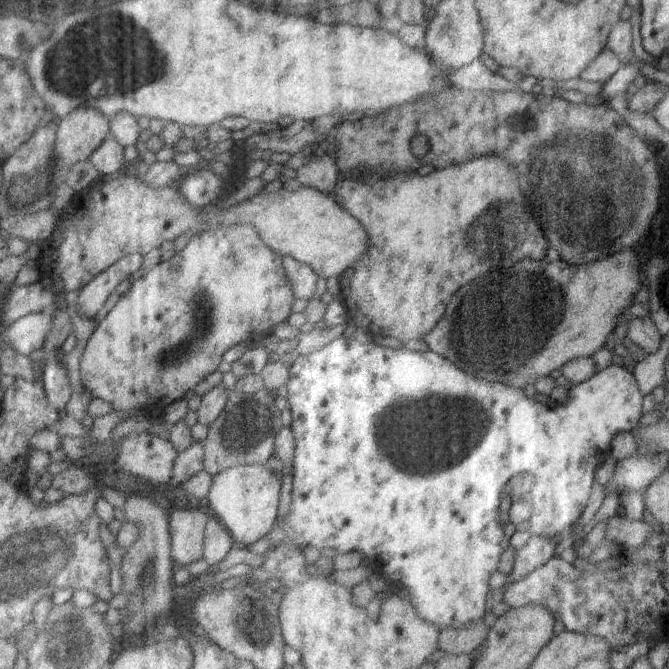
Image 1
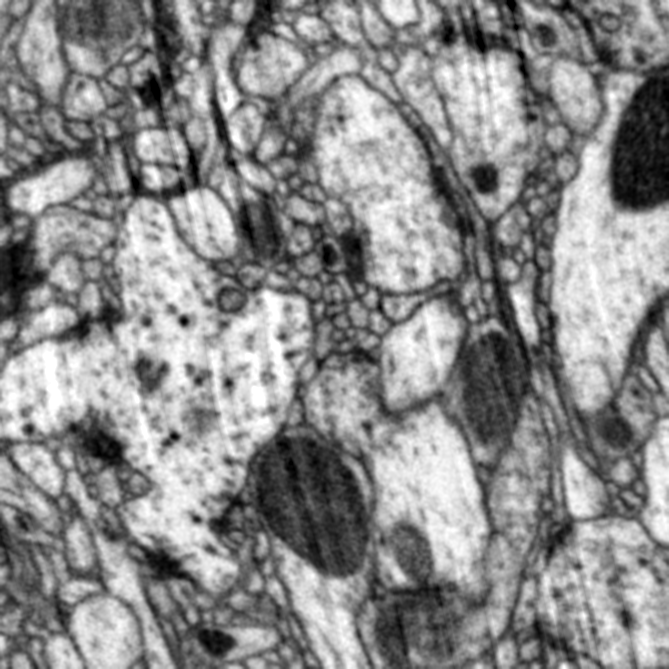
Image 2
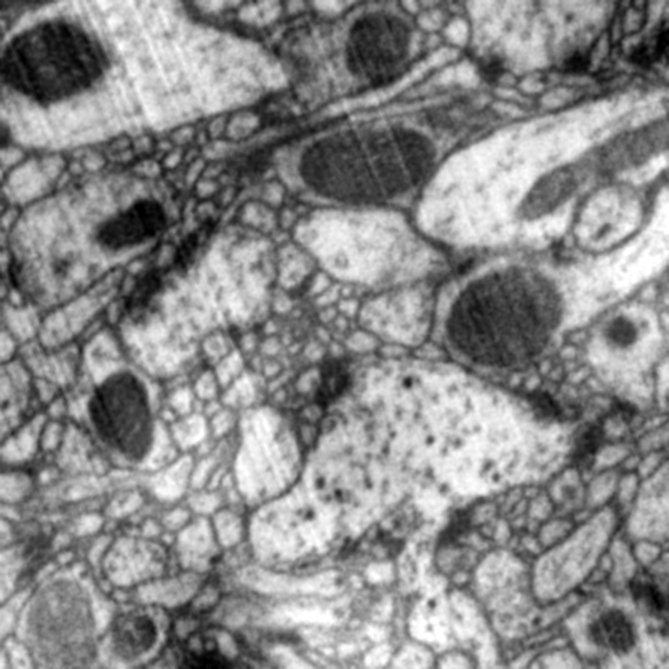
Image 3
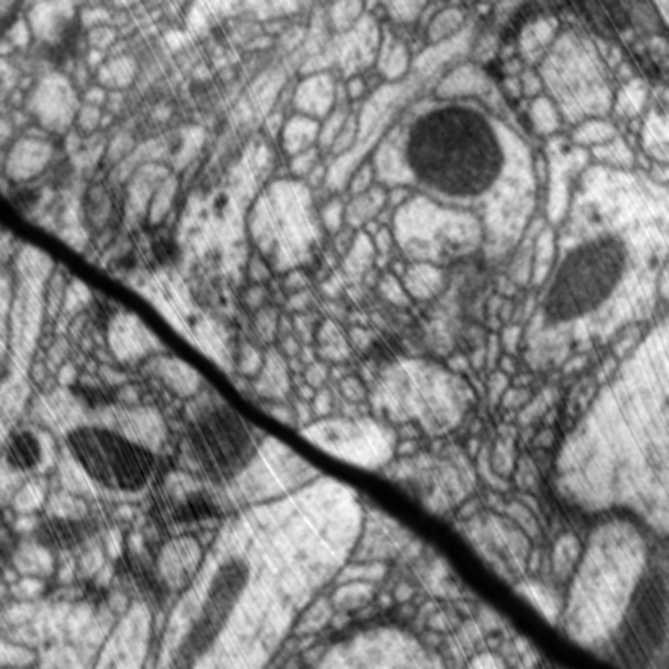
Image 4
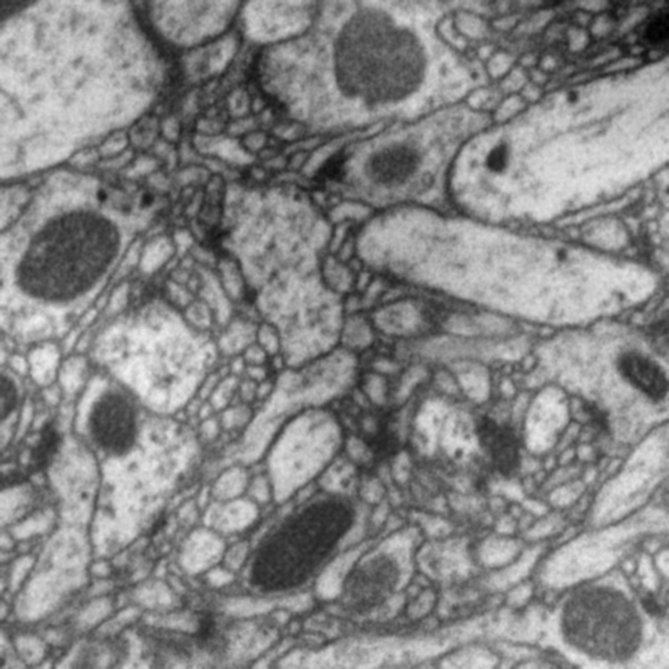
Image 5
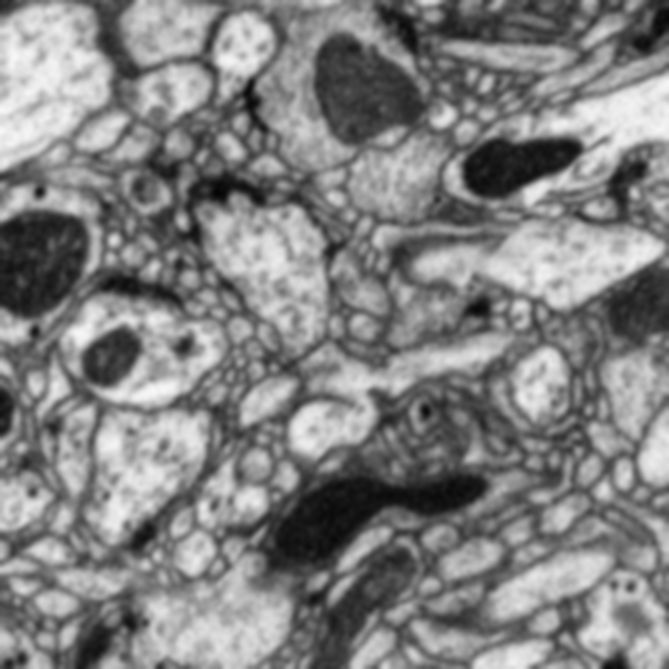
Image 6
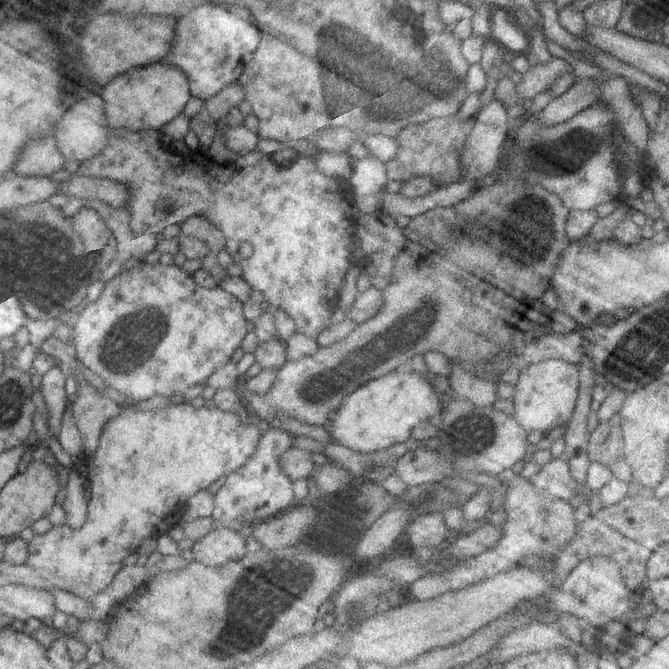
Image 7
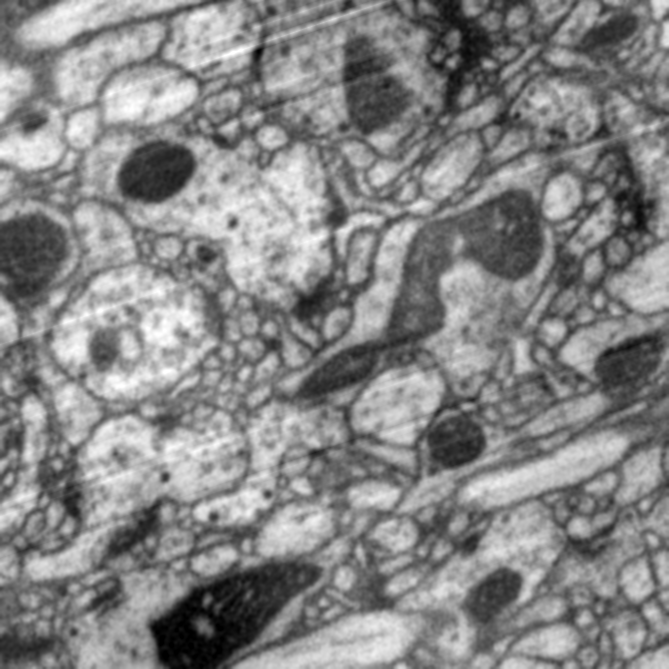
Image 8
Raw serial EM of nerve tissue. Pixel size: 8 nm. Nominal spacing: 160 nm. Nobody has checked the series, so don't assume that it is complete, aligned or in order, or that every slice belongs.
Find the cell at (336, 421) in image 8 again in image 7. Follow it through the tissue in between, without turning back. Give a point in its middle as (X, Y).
(259, 489)

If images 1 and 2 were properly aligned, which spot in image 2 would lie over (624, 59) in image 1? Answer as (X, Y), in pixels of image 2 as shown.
(541, 668)

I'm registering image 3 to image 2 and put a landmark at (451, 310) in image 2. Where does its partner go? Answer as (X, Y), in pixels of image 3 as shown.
(291, 216)

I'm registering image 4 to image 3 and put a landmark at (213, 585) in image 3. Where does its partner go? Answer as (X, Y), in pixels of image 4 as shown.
(286, 73)

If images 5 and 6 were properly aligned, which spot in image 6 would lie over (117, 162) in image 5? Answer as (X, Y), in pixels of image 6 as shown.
(103, 164)

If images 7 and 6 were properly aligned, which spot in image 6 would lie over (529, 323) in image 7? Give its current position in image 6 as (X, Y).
(509, 311)

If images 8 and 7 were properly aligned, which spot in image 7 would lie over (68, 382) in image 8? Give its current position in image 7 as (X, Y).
(83, 373)

